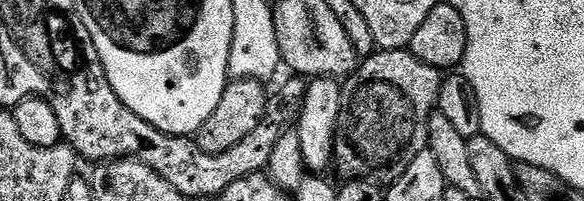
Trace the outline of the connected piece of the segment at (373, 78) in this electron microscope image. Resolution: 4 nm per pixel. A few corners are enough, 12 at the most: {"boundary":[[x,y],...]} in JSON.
{"boundary":[[376,50],[342,84],[334,170],[397,182],[444,76]]}

